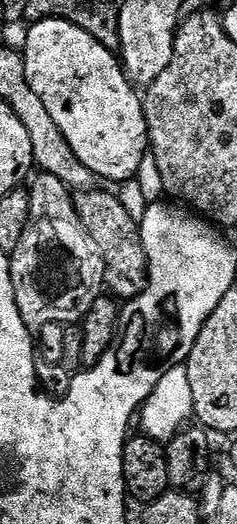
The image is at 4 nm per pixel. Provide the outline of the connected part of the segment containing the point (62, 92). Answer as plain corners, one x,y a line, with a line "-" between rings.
43,19
39,23
31,23
28,28
27,44
21,47
25,77
33,93
37,93
45,109
49,109
49,117
53,117
57,129
61,129
65,141
69,141
69,149
73,149
81,165
88,167
100,180
108,179
122,185
136,178
141,161
149,154
147,122
140,92
123,72
116,52
101,45
101,41
85,33
85,29
77,29
77,25
64,19

